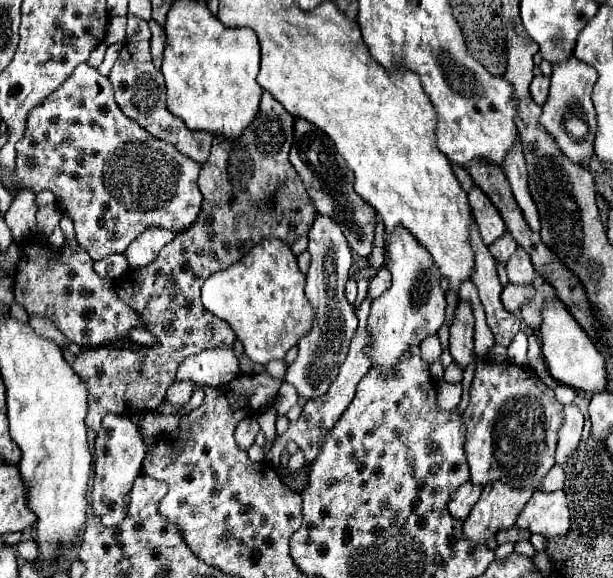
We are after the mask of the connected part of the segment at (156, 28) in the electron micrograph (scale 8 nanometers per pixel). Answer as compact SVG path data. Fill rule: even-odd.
M150 19L148 25L150 25L150 31L152 31L152 39L150 39L150 45L152 45L152 61L154 61L156 67L160 67L162 65L162 53L164 53L166 33L164 33L164 29L154 19Z

